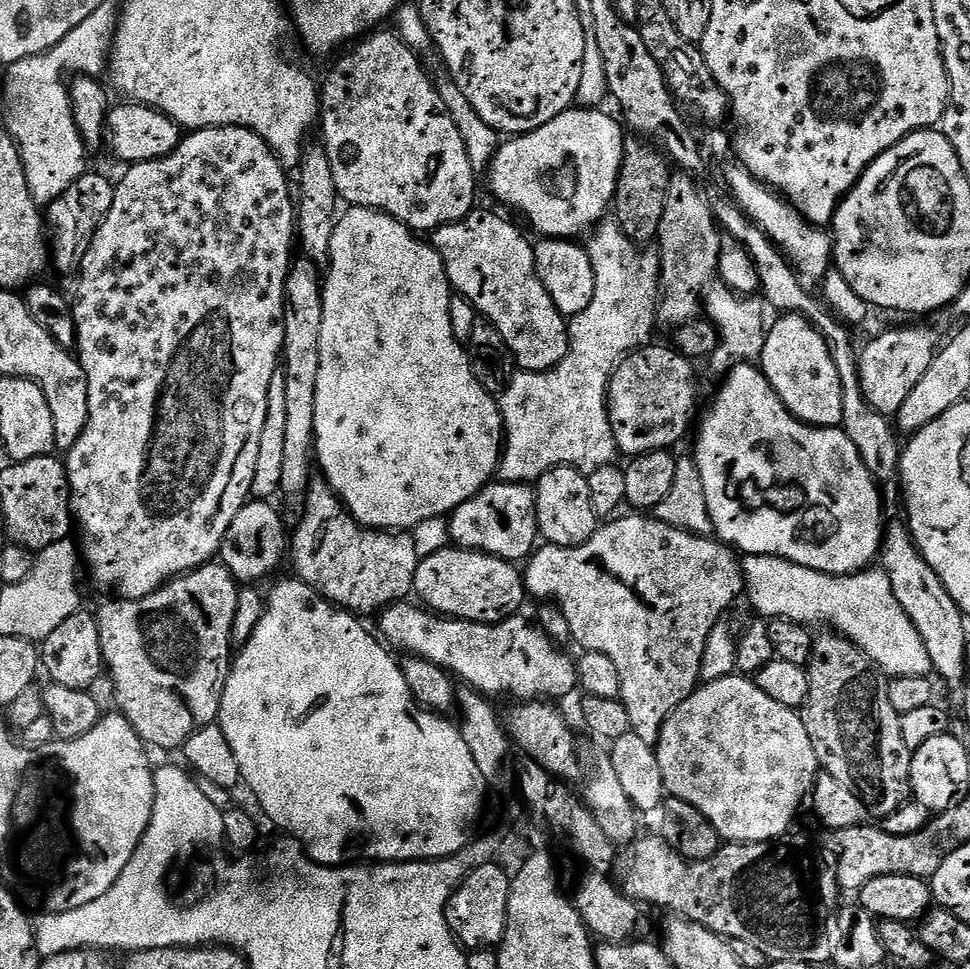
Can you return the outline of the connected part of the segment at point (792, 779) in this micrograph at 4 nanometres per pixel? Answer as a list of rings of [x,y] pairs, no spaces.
[[[733,674],[715,680],[709,684],[701,683],[696,691],[682,702],[668,716],[668,721],[660,730],[660,740],[654,745],[658,766],[662,770],[662,782],[665,793],[676,800],[681,800],[684,804],[689,804],[689,809],[695,810],[699,815],[705,816],[714,826],[714,830],[720,835],[721,841],[733,844],[753,844],[754,842],[766,842],[767,840],[779,840],[789,831],[792,819],[796,816],[796,811],[800,808],[800,803],[809,799],[810,793],[818,779],[818,765],[814,746],[810,742],[810,734],[806,734],[803,715],[795,708],[782,706],[782,702],[774,702],[767,694],[762,694],[762,690],[757,686],[755,679],[744,674]]]

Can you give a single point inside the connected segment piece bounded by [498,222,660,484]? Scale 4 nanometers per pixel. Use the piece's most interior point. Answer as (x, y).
(559, 418)

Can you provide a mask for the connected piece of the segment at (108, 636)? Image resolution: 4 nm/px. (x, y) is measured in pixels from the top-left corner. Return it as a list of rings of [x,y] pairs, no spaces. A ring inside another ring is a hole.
[[[209,562],[169,580],[142,598],[111,598],[100,609],[95,609],[104,666],[107,675],[112,675],[112,692],[120,707],[117,708],[119,715],[126,717],[149,749],[183,749],[184,743],[199,728],[217,723],[222,694],[234,663],[232,627],[239,593],[238,581],[232,572],[223,563]]]

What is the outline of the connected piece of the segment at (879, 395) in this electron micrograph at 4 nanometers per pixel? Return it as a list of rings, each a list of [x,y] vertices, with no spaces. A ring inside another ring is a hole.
[[[892,328],[876,336],[858,352],[860,385],[866,402],[889,418],[906,402],[906,394],[918,386],[918,378],[930,370],[930,362],[938,351],[936,336],[928,328]]]

